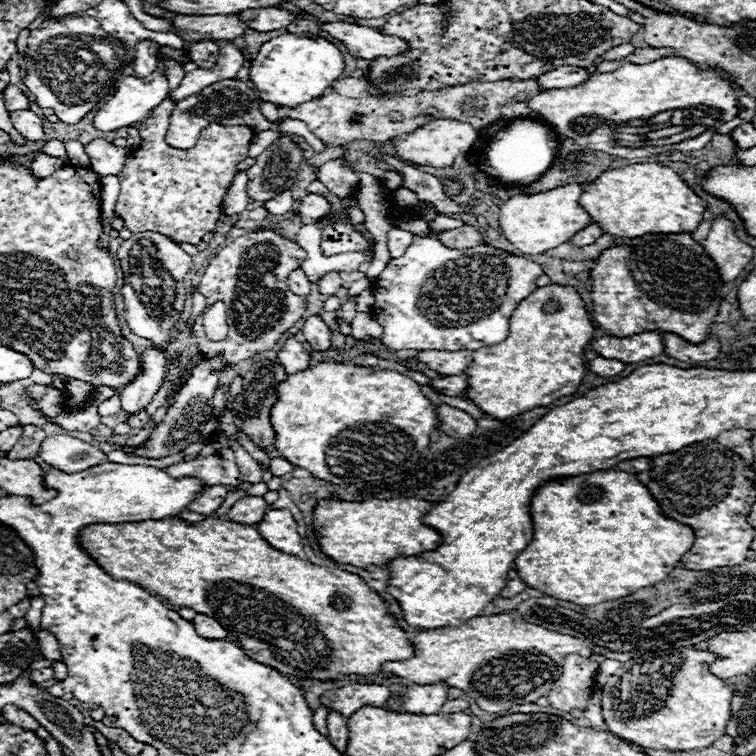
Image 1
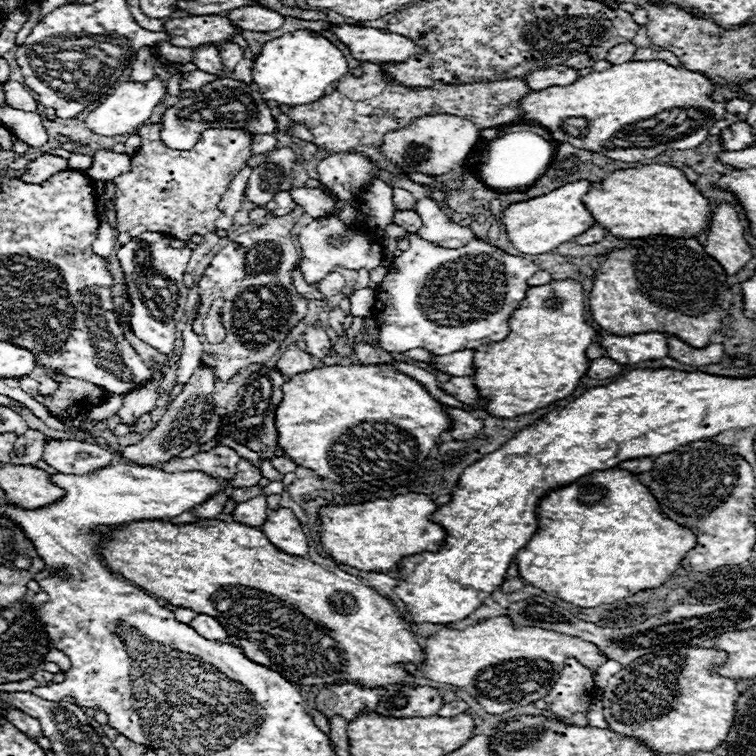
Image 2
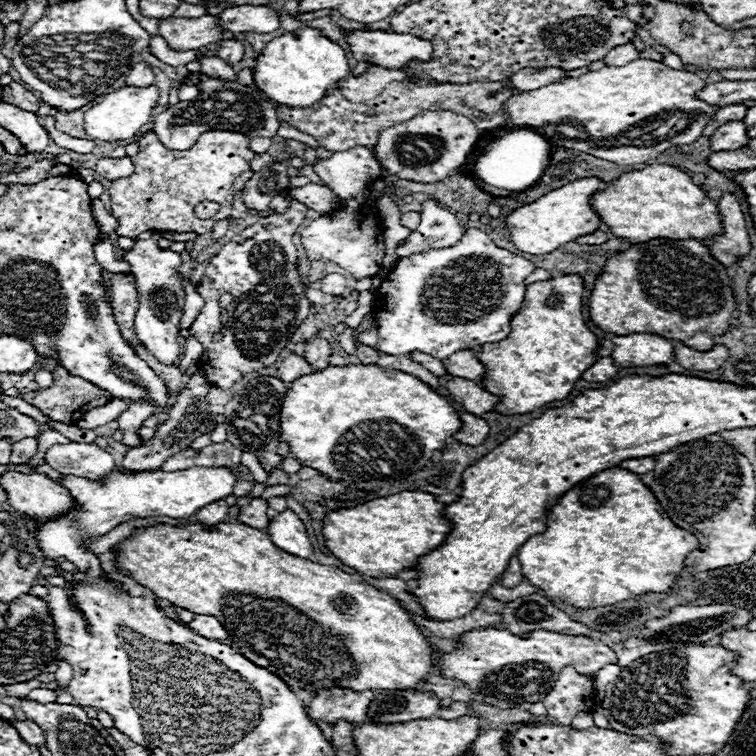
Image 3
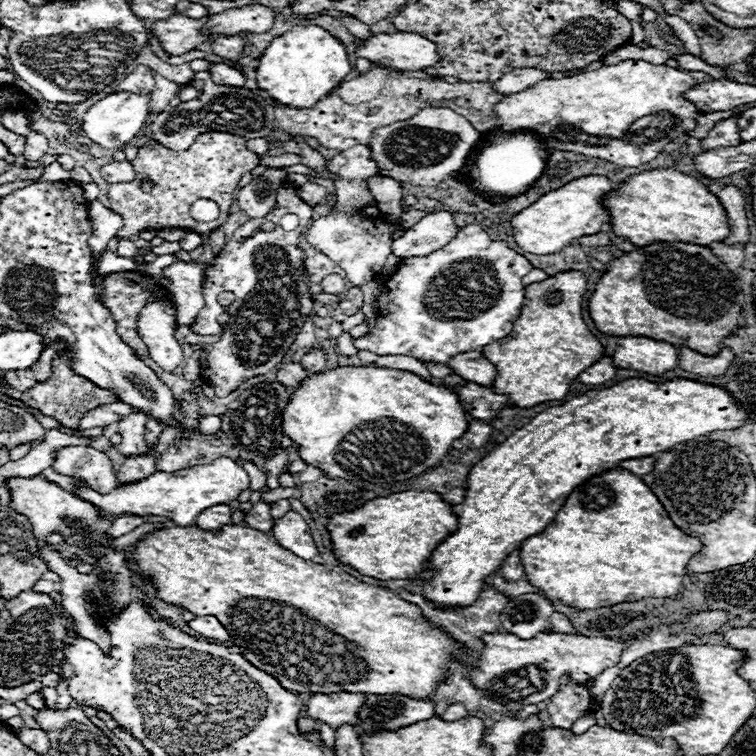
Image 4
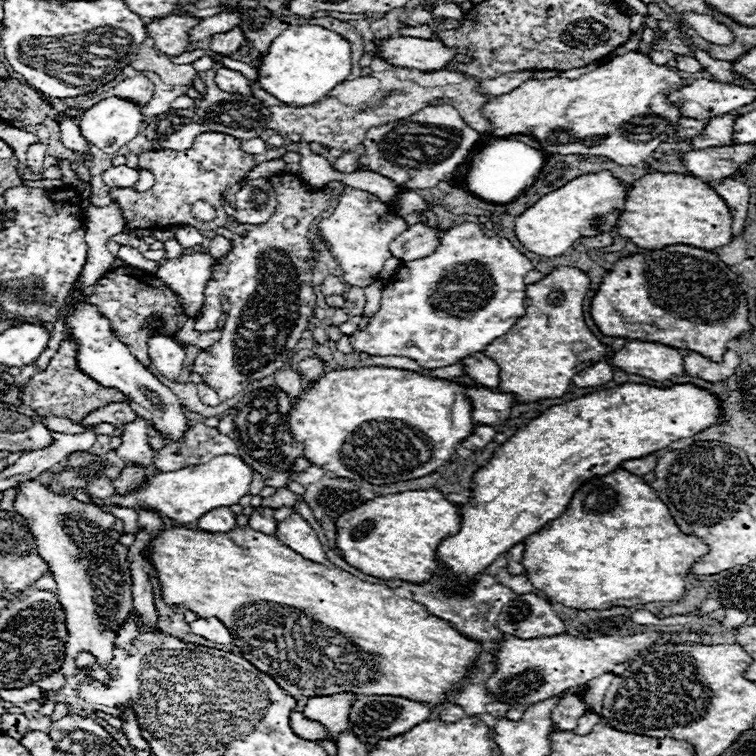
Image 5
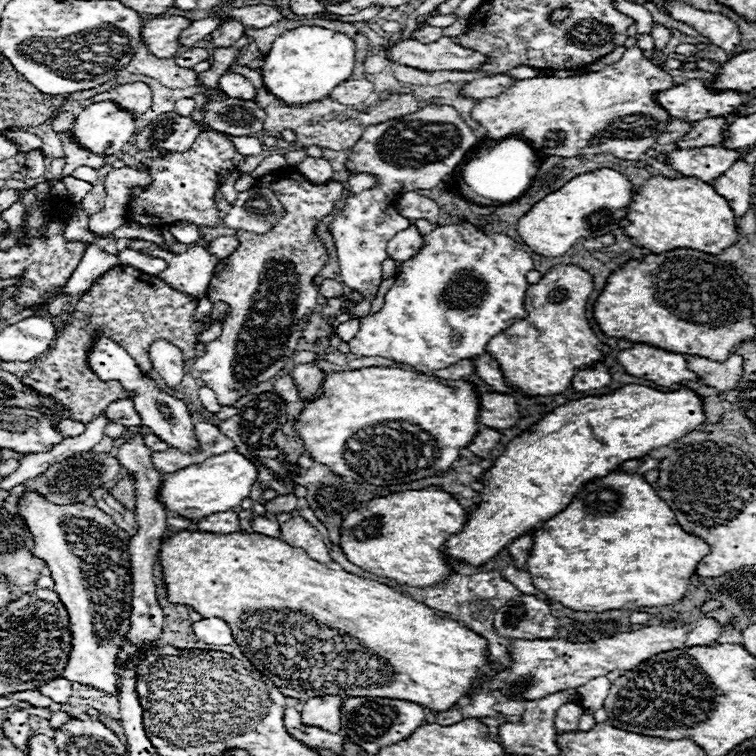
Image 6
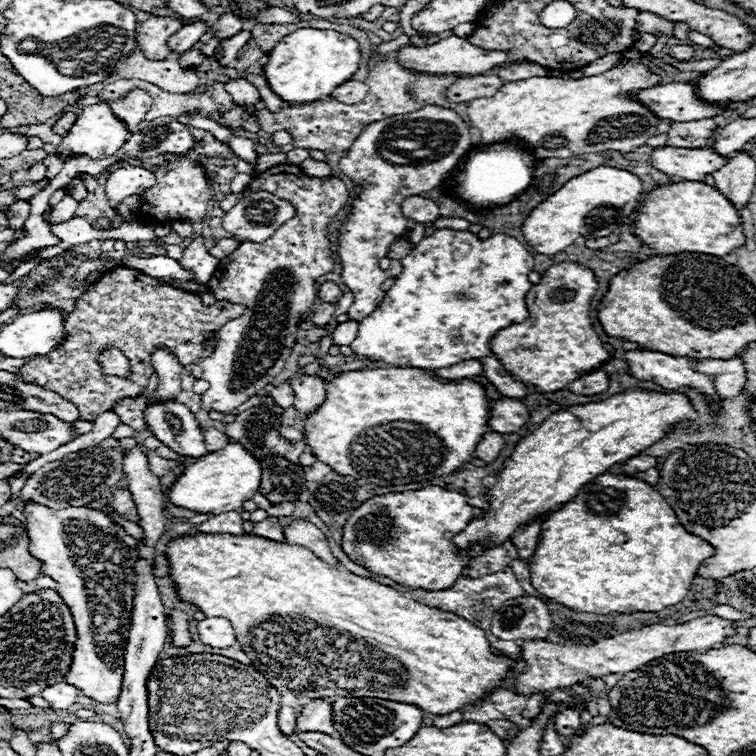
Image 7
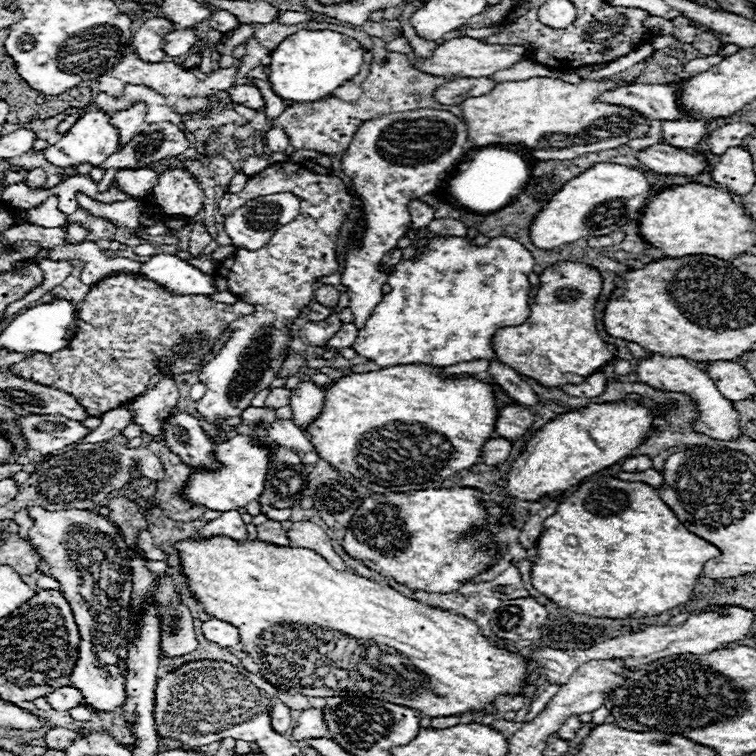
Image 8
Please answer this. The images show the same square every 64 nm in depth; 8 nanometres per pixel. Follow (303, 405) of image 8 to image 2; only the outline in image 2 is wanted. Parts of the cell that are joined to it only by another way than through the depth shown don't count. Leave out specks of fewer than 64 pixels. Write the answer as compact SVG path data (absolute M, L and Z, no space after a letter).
M310 324L308 328L306 328L306 332L304 332L304 342L306 342L306 350L308 350L308 354L312 354L312 356L316 356L316 358L324 358L328 352L330 352L330 348L332 348L332 342L330 342L330 338L328 338L328 334L326 334L326 330L320 326L320 324Z

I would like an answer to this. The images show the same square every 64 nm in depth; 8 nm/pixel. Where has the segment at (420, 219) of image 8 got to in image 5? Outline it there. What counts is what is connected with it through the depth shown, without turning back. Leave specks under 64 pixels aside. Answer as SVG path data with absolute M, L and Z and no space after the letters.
M402 192L398 202L396 202L396 214L398 216L406 216L412 212L422 212L428 210L428 202L424 198L420 198L416 192Z

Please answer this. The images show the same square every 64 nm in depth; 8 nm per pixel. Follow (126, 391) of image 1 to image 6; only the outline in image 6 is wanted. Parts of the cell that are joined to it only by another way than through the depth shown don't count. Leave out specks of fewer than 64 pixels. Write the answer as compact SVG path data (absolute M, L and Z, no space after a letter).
M136 432L134 436L126 438L126 444L122 444L118 448L116 458L120 460L120 464L134 474L136 478L136 522L138 522L138 534L134 534L130 538L128 550L130 550L130 574L132 574L132 616L130 616L130 640L132 642L142 642L142 640L158 640L162 634L162 624L164 624L164 614L162 608L158 606L156 600L156 584L154 584L154 576L152 576L152 568L158 556L158 548L160 548L160 540L166 534L166 518L168 512L164 508L164 504L160 504L156 500L156 492L160 488L160 472L154 468L152 464L152 450L144 446L144 436L140 432Z

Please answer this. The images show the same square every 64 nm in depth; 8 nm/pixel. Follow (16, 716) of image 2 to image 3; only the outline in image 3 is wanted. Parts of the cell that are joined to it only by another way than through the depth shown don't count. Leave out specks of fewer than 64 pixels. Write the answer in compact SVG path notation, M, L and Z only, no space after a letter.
M14 718L12 726L18 730L18 734L24 738L24 742L28 744L34 744L34 746L40 746L46 742L44 738L44 732L40 730L40 726L34 722L34 720L18 720Z

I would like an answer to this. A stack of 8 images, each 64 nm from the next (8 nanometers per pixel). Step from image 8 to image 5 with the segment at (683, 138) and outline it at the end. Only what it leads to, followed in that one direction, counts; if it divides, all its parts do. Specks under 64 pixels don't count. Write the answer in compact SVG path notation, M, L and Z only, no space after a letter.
M724 114L714 118L700 136L692 138L694 148L712 148L712 146L730 146L734 144L734 116Z

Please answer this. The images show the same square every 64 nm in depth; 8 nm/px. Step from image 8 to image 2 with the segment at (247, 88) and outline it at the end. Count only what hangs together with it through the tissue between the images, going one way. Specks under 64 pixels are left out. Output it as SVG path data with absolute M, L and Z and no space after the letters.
M204 44L204 46L194 48L192 62L198 66L198 70L204 70L210 74L220 72L220 68L222 68L220 54L218 54L218 48L214 44Z

